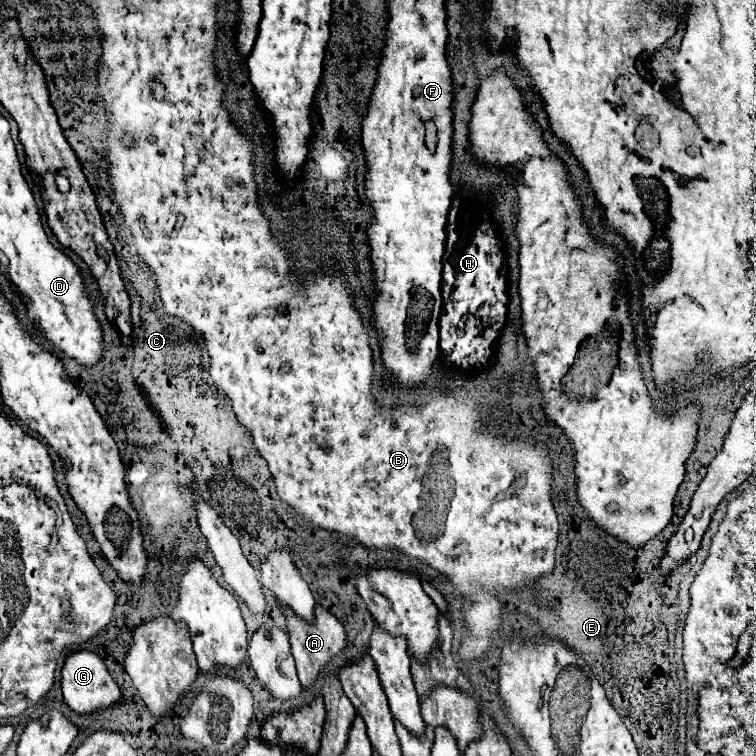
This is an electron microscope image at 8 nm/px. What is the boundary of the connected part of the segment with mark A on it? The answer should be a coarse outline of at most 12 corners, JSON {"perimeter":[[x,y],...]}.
{"perimeter":[[279,603],[301,685],[347,645],[345,629],[321,605],[307,623]]}

